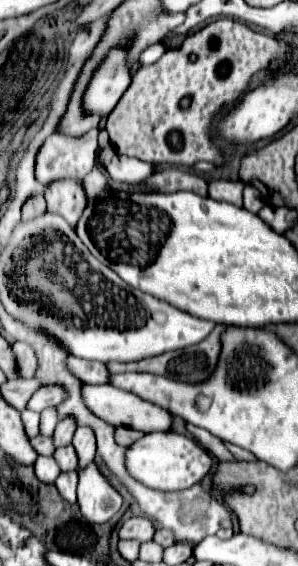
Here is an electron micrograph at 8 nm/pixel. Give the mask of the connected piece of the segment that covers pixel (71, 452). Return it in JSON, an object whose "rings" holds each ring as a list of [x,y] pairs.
{"rings":[[[71,444],[65,448],[57,448],[53,456],[55,456],[57,464],[61,466],[61,470],[75,470],[77,468],[77,452]]]}

